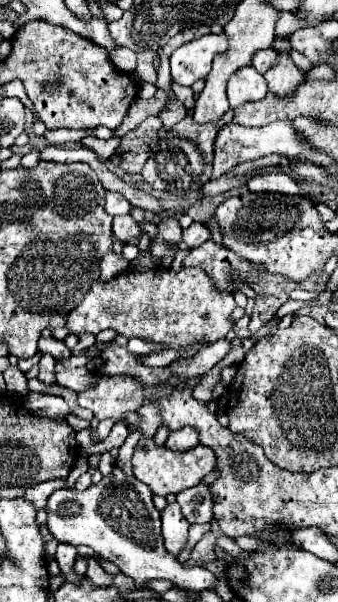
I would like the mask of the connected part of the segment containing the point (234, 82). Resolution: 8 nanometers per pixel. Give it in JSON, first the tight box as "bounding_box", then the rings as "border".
{"bounding_box":[228,66,268,108],"border":[[[252,66],[240,68],[228,82],[228,100],[232,108],[252,100],[262,100],[266,92],[268,88],[264,76],[258,74]]]}

